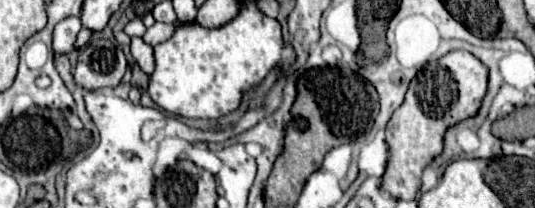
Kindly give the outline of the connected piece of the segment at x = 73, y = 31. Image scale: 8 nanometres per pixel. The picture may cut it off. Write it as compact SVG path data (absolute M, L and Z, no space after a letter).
M70 16L62 22L58 22L54 28L54 52L56 54L70 52L74 48L78 32L80 32L80 18L78 16Z

